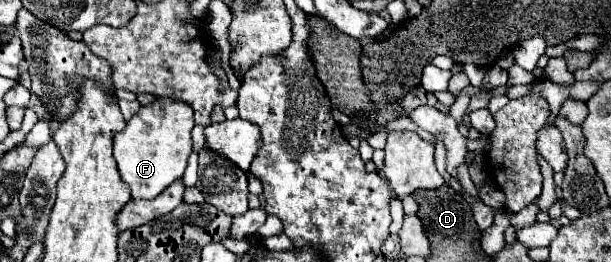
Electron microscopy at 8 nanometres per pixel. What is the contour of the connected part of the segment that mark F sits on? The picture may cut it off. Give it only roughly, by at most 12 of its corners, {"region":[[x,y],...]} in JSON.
{"region":[[158,97],[114,135],[134,199],[182,177],[194,117]]}

